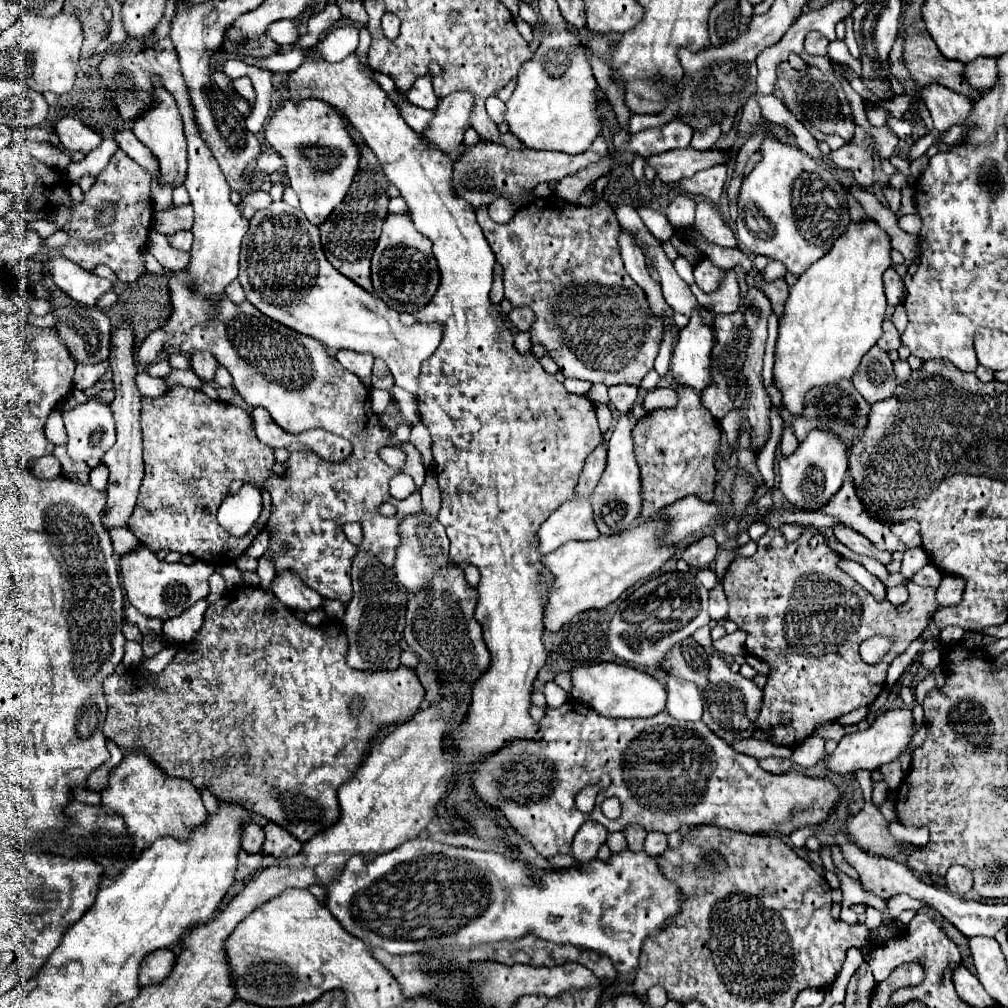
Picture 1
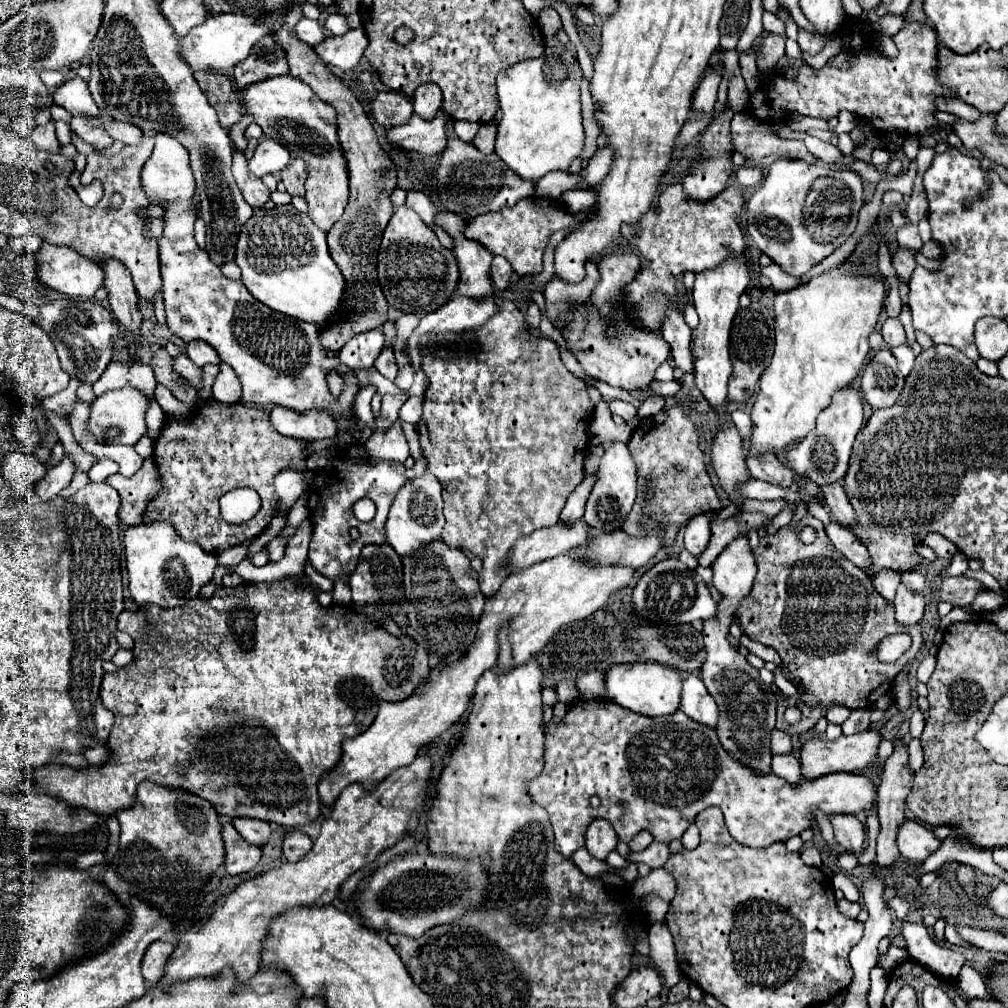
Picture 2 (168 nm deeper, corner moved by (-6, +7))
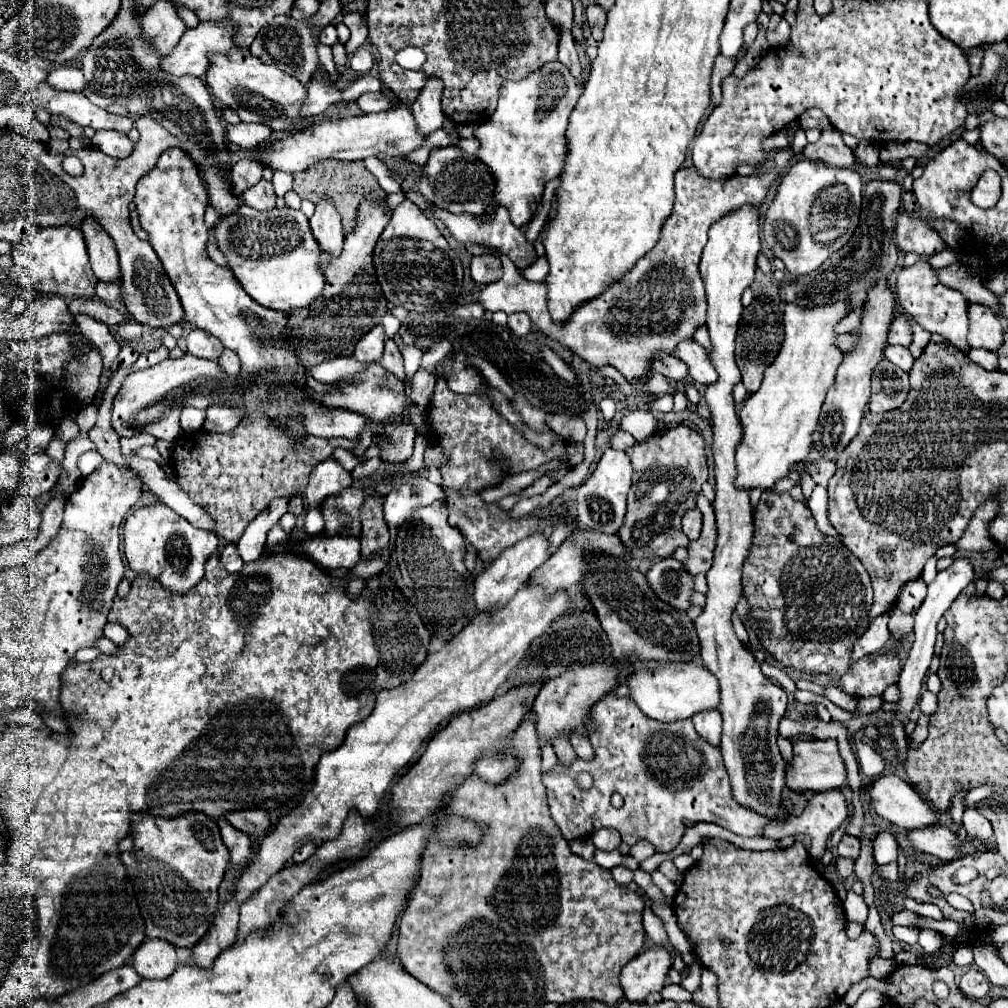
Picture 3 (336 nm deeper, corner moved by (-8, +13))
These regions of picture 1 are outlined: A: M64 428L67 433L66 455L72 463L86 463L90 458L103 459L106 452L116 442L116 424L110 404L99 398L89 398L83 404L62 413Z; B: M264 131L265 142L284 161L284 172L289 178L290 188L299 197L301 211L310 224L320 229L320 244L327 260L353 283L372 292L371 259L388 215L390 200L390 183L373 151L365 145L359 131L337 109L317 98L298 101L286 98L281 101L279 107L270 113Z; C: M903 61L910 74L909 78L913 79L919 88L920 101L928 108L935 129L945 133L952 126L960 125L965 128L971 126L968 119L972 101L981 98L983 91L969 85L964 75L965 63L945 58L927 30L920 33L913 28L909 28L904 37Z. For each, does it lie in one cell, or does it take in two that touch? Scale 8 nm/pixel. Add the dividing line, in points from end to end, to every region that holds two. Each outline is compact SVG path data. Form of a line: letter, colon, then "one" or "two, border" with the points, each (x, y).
A: one
B: two, border (344, 119), (344, 128), (358, 148), (357, 169), (344, 197), (328, 217), (317, 226)
C: two, border (919, 88), (929, 84), (940, 84), (966, 95), (971, 101)

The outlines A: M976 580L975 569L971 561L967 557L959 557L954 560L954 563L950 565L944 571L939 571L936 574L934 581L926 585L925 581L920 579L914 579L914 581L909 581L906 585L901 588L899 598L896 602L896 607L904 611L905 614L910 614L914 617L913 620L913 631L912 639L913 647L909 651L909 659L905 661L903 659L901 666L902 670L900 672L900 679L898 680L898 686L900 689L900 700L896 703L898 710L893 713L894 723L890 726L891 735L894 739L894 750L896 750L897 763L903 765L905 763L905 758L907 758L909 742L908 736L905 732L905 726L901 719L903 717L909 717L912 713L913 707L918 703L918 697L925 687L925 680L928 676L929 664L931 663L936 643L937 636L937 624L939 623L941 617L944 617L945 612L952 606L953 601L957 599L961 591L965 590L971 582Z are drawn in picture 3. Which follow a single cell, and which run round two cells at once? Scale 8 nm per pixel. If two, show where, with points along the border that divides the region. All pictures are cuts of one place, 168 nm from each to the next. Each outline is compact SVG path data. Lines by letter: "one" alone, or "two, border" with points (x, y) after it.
A: two, border (928, 585), (924, 598), (913, 615)

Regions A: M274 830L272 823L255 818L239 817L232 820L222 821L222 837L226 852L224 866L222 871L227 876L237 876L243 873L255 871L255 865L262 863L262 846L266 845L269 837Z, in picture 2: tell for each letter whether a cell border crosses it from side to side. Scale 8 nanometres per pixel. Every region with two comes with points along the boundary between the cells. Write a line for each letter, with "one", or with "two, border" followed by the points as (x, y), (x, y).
A: two, border (230, 820), (232, 826), (245, 840), (261, 848)

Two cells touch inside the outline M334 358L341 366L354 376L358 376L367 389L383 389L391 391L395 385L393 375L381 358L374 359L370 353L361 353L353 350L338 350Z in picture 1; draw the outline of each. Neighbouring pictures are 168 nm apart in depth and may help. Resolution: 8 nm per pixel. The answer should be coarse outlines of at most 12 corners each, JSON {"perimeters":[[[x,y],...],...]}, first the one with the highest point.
{"perimeters":[[[343,349],[334,358],[372,388],[373,355]],[[381,358],[374,359],[372,388],[391,391],[395,381]]]}

